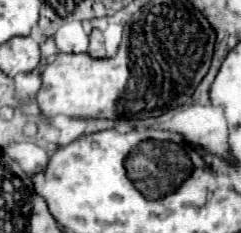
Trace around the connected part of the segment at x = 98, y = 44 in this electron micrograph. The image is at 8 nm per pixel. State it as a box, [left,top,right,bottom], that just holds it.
[89,30,105,58]

